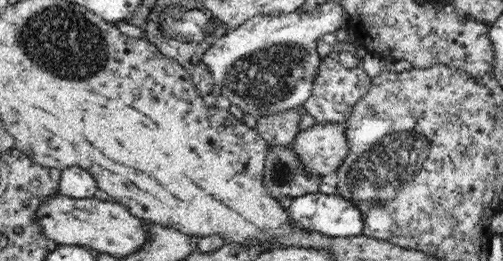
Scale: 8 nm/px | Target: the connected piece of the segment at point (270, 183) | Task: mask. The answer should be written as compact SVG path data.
M290 146L277 152L271 149L267 152L263 174L266 190L278 200L286 194L296 198L302 194L316 192L321 181L320 177L306 174Z

